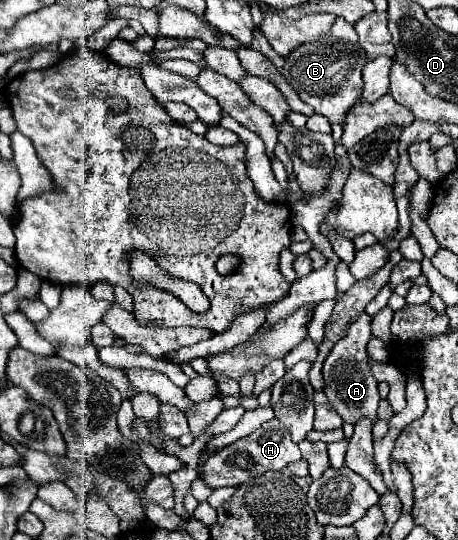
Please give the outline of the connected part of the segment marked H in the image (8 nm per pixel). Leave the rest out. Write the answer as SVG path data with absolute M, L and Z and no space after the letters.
M272 419L264 423L264 427L256 429L248 437L242 437L240 441L226 445L220 449L214 457L210 457L202 465L202 479L208 487L220 489L220 487L236 487L252 477L264 475L266 471L282 471L288 463L300 459L300 449L298 445L290 439L290 431L278 423L278 419Z

